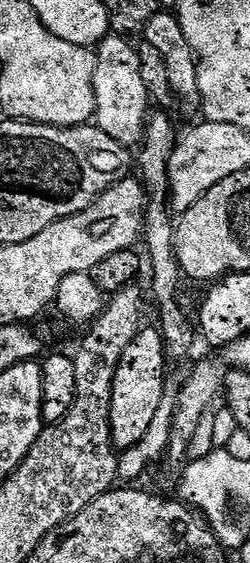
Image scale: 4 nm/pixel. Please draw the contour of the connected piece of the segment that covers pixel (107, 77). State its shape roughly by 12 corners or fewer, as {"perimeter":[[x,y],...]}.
{"perimeter":[[134,42],[96,46],[95,124],[137,147],[151,98]]}

